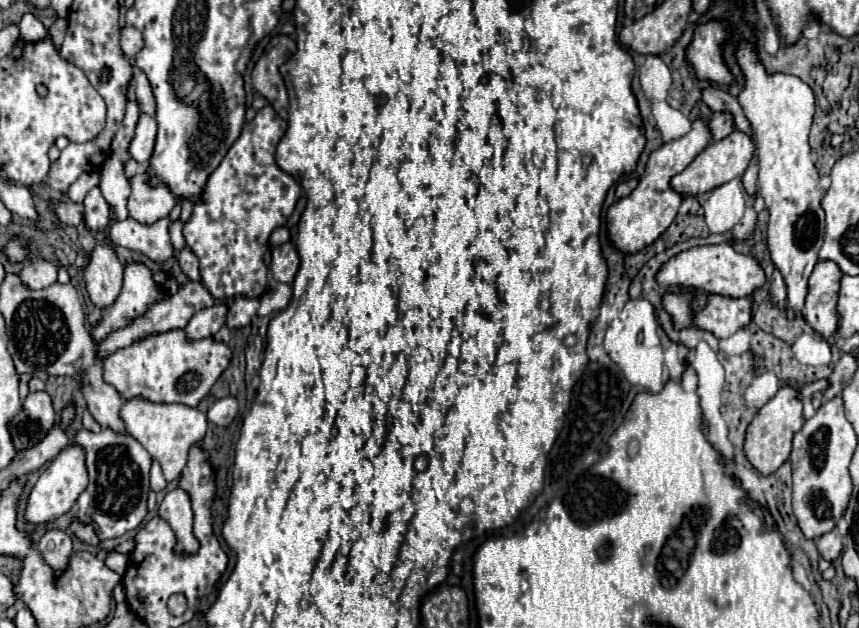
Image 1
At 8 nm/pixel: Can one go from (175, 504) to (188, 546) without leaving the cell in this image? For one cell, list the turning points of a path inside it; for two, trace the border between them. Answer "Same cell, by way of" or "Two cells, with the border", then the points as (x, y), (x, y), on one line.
Same cell, by way of (180, 525)

